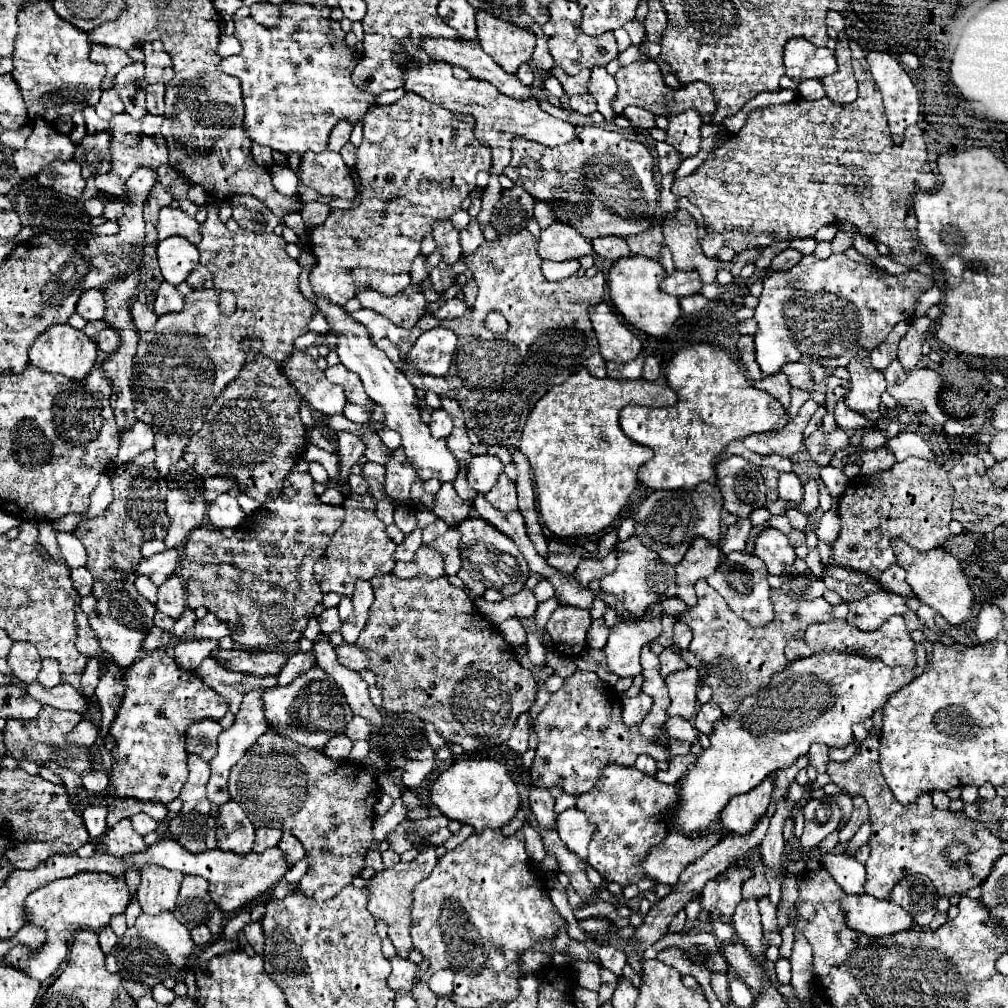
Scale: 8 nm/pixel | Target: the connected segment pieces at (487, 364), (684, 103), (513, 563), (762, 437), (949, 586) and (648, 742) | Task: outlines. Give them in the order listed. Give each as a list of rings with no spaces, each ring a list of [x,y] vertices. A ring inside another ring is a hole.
[[[521,230],[521,232],[517,232],[517,234],[513,234],[513,236],[505,236],[505,234],[499,234],[497,236],[497,240],[495,242],[487,242],[487,240],[483,240],[483,244],[473,252],[473,254],[463,254],[461,258],[467,262],[467,266],[469,266],[469,270],[473,272],[473,280],[477,282],[477,286],[479,286],[479,292],[477,292],[477,302],[475,302],[475,308],[471,310],[471,312],[467,312],[465,316],[461,316],[461,318],[455,318],[455,320],[445,320],[445,322],[439,322],[439,320],[435,320],[433,316],[425,316],[425,318],[421,318],[419,320],[419,328],[415,330],[415,328],[411,328],[409,330],[409,334],[411,334],[411,338],[407,340],[407,338],[399,338],[399,326],[395,326],[395,324],[391,324],[391,320],[387,320],[385,316],[381,316],[381,314],[377,314],[377,312],[371,312],[371,310],[357,310],[357,312],[351,312],[349,316],[355,320],[355,322],[359,322],[359,324],[363,324],[365,328],[367,328],[367,332],[369,332],[369,336],[371,336],[371,340],[373,340],[373,344],[377,346],[377,348],[381,348],[389,358],[391,358],[391,362],[395,364],[395,366],[399,366],[403,372],[405,372],[405,376],[411,380],[411,384],[415,384],[415,388],[423,388],[423,390],[433,390],[435,394],[447,394],[447,396],[451,396],[451,398],[455,398],[461,406],[463,406],[463,410],[465,410],[465,426],[469,428],[469,430],[473,430],[477,436],[479,436],[479,440],[483,442],[483,444],[487,444],[487,446],[505,446],[505,448],[511,448],[511,450],[519,450],[519,440],[521,440],[521,432],[523,432],[523,426],[525,426],[525,420],[527,420],[527,416],[529,416],[529,412],[533,410],[533,406],[537,404],[537,400],[549,390],[549,388],[553,388],[555,384],[563,384],[571,374],[575,374],[579,368],[583,368],[583,366],[589,366],[589,372],[595,376],[595,378],[605,378],[605,360],[601,358],[601,354],[599,354],[599,346],[597,346],[597,338],[595,338],[595,332],[591,330],[591,322],[589,322],[589,314],[587,314],[587,310],[589,310],[589,306],[595,306],[595,304],[599,304],[599,302],[603,302],[605,300],[605,276],[599,272],[597,276],[593,276],[593,278],[587,278],[587,276],[569,276],[569,278],[563,278],[563,280],[559,280],[559,282],[549,282],[549,280],[545,280],[545,276],[543,276],[543,272],[541,272],[541,258],[539,258],[539,254],[537,254],[537,238],[529,232],[529,230]],[[489,312],[501,312],[505,318],[507,318],[507,322],[509,322],[509,332],[507,334],[493,334],[493,332],[489,332],[487,328],[485,328],[485,316],[489,314]],[[445,324],[445,328],[449,328],[449,330],[453,330],[455,334],[457,334],[457,354],[455,354],[455,358],[453,358],[453,364],[451,364],[451,368],[449,368],[449,372],[447,372],[447,376],[427,376],[427,374],[421,374],[421,372],[415,372],[413,368],[407,368],[407,364],[403,364],[403,360],[405,360],[405,356],[407,356],[407,350],[411,348],[411,346],[405,346],[403,342],[407,340],[407,342],[411,342],[413,338],[415,338],[415,334],[421,334],[421,332],[425,332],[425,330],[429,330],[429,328],[433,328],[433,326],[443,326]]]
[[[639,60],[633,62],[629,66],[623,66],[617,74],[615,74],[619,92],[615,94],[615,102],[613,102],[613,110],[617,114],[621,114],[627,106],[639,106],[645,108],[653,114],[667,114],[667,112],[683,112],[683,110],[697,110],[699,114],[713,114],[715,112],[715,98],[713,92],[709,88],[709,84],[703,82],[695,82],[695,84],[687,84],[681,90],[671,90],[665,82],[663,82],[663,74],[659,70],[659,66],[651,60]]]
[[[467,518],[465,522],[459,524],[459,532],[463,534],[461,538],[461,560],[465,570],[481,572],[485,580],[491,580],[493,588],[505,588],[505,596],[511,596],[513,592],[519,592],[525,586],[525,580],[529,576],[529,568],[517,546],[501,534],[495,526],[481,518]]]
[[[813,400],[805,402],[795,418],[789,418],[787,426],[783,426],[777,432],[763,432],[763,434],[751,434],[743,438],[743,444],[757,454],[781,454],[781,456],[793,456],[799,452],[803,444],[803,430],[811,416],[815,414],[817,404]]]
[[[893,538],[891,546],[893,546],[893,552],[895,552],[895,564],[901,566],[907,572],[905,582],[915,592],[915,596],[923,604],[927,604],[935,612],[939,612],[949,624],[955,626],[955,624],[965,622],[969,612],[971,612],[973,592],[971,592],[971,588],[967,584],[967,578],[965,578],[965,574],[961,570],[959,560],[955,560],[949,552],[945,552],[941,548],[929,550],[929,552],[917,552],[899,538]]]
[[[649,645],[642,649],[641,666],[645,676],[643,692],[653,698],[653,708],[647,718],[633,728],[623,724],[620,698],[601,684],[595,672],[577,670],[573,676],[565,678],[565,684],[551,694],[547,706],[535,722],[535,732],[539,736],[539,746],[531,766],[531,778],[535,786],[559,786],[565,794],[581,796],[595,786],[595,782],[603,776],[603,768],[609,764],[633,766],[639,754],[649,754],[655,760],[671,758],[665,746],[657,744],[655,736],[657,732],[663,734],[663,724],[667,720],[665,710],[671,702],[665,678],[659,672],[659,657],[651,651]]]

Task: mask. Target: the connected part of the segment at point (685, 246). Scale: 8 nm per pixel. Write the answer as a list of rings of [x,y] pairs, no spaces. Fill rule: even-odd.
[[[679,210],[663,222],[663,238],[673,254],[673,264],[677,270],[697,270],[703,284],[715,282],[719,268],[715,266],[715,260],[701,252],[697,226],[687,210]]]

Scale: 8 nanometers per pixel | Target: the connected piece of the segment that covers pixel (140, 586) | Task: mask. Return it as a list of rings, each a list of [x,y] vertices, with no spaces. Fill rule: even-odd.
[[[139,576],[135,580],[137,591],[152,604],[157,601],[157,586],[155,586],[147,576]]]

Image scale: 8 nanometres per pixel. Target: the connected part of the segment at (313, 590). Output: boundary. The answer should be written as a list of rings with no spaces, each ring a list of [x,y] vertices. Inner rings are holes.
[[[293,472],[285,478],[285,494],[263,504],[255,514],[245,518],[231,538],[225,538],[221,530],[215,528],[195,528],[195,532],[185,540],[179,562],[179,574],[187,586],[189,608],[195,610],[197,606],[205,606],[219,620],[229,622],[231,638],[235,642],[249,648],[267,650],[281,642],[299,642],[307,618],[323,598],[319,584],[313,580],[313,564],[323,556],[331,536],[343,524],[343,518],[345,510],[341,506],[329,506],[317,498],[309,472]],[[227,606],[235,606],[231,618],[227,616]]]

